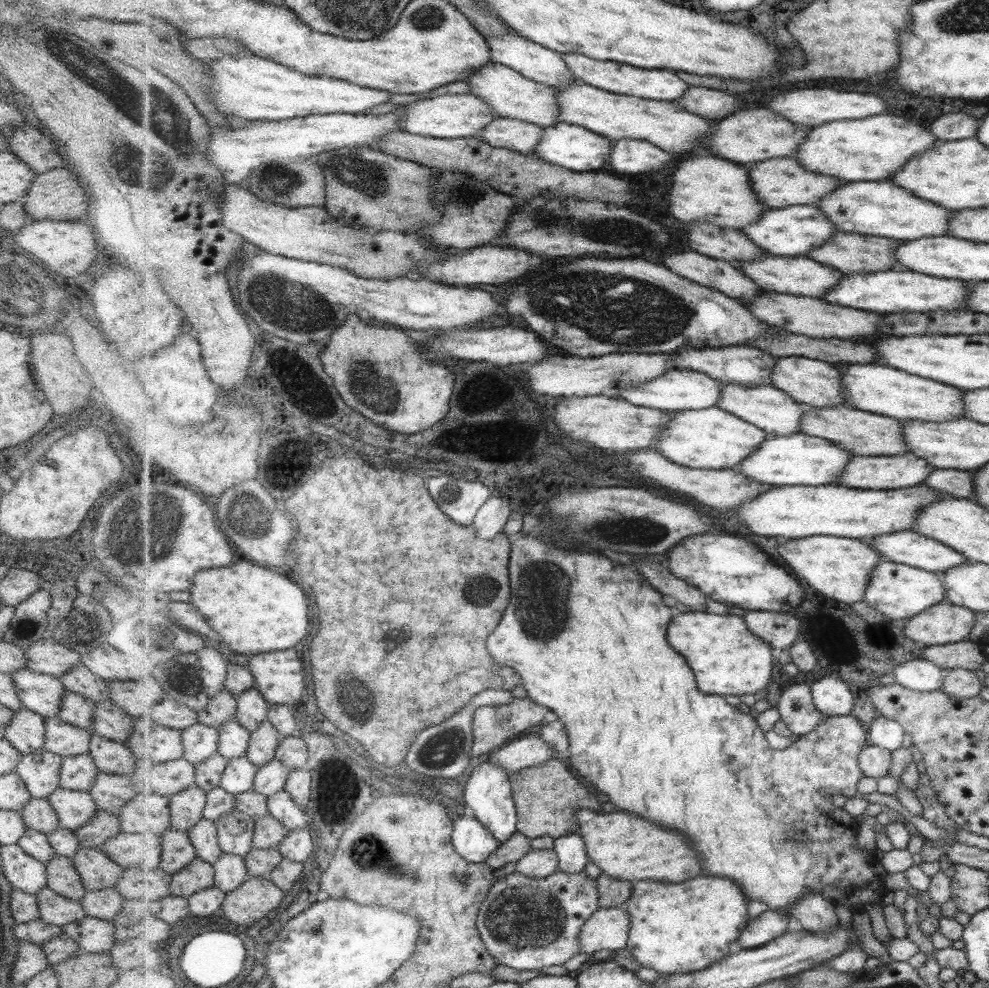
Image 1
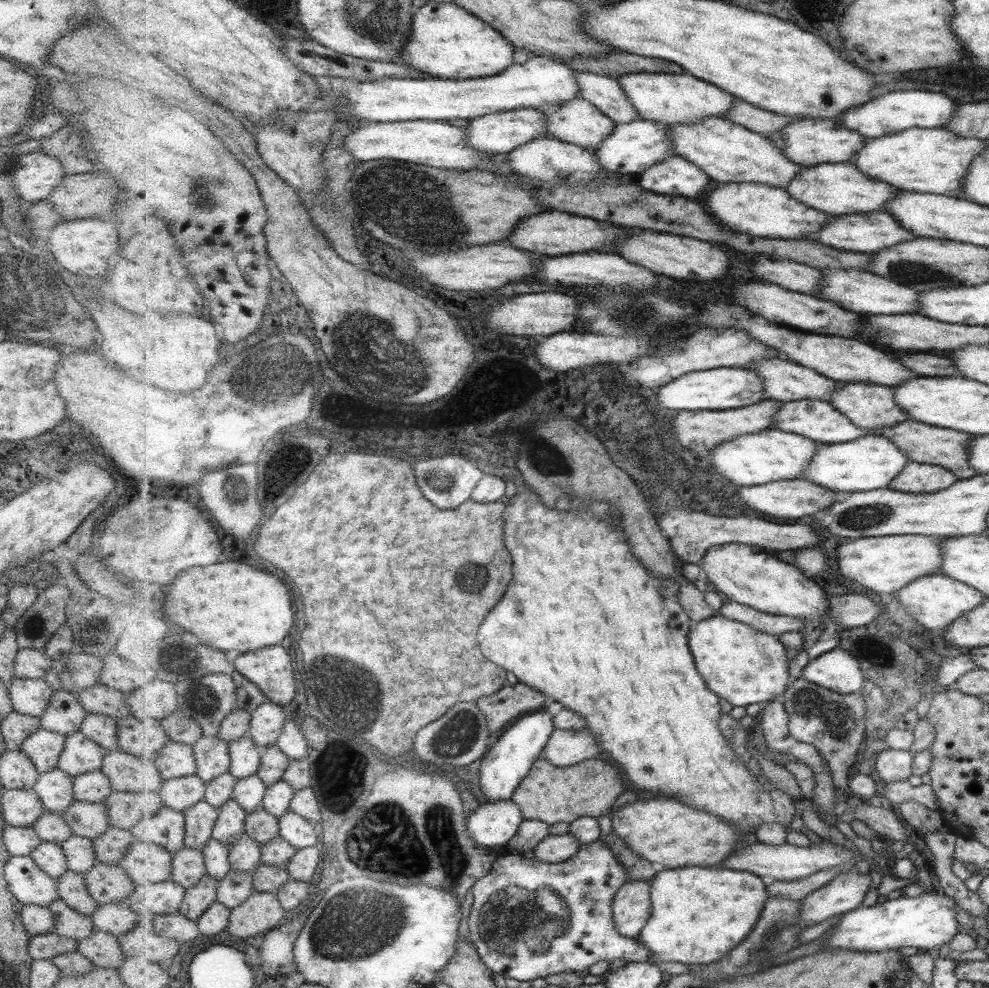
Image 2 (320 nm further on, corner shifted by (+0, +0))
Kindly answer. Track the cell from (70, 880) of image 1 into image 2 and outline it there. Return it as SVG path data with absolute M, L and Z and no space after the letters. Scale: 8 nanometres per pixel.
M67 869L57 881L58 898L71 910L79 914L90 916L98 904L89 896L85 888L84 873L73 872Z

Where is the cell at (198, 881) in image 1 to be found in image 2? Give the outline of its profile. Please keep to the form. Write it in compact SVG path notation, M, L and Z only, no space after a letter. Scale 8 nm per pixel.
M206 876L199 885L189 888L179 912L189 920L197 921L218 901L219 882Z

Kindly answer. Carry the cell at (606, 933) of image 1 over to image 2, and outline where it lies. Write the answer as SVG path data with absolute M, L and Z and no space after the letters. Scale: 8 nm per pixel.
M628 881L614 901L614 921L621 934L638 937L653 914L652 885L648 881Z

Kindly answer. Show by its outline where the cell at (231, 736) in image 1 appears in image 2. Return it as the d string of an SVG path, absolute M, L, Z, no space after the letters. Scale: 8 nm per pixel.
M246 735L241 740L230 743L232 768L230 773L238 779L249 778L260 772L263 750L251 736Z

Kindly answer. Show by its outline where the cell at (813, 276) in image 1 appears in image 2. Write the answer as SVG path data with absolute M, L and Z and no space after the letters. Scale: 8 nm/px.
M826 268L824 272L824 288L820 290L820 299L825 299L843 308L861 312L861 314L915 314L919 310L919 294L910 286L890 278L877 276L869 270L831 270Z

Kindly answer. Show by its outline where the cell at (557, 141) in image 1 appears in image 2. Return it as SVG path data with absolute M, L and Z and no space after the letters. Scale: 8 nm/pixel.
M642 118L616 125L617 128L612 136L604 140L600 148L591 150L591 154L596 154L597 160L601 166L605 166L605 170L611 173L619 172L626 177L632 174L639 175L676 155L676 146L672 143L671 125Z

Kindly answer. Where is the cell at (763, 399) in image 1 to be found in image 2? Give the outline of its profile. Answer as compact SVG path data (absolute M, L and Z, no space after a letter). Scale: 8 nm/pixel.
M799 400L795 402L784 402L782 408L774 416L774 426L782 431L800 434L812 438L821 444L837 444L839 442L851 442L868 434L867 429L857 426L846 414L843 414L829 400Z

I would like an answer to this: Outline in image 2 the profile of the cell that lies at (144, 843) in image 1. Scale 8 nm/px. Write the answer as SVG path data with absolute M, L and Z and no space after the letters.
M134 840L117 864L134 885L167 882L173 874L174 853L151 841Z

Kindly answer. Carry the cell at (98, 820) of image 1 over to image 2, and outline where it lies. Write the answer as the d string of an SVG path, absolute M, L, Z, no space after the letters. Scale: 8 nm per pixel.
M109 826L105 833L92 838L96 860L103 864L117 864L136 840L130 830L121 830Z

